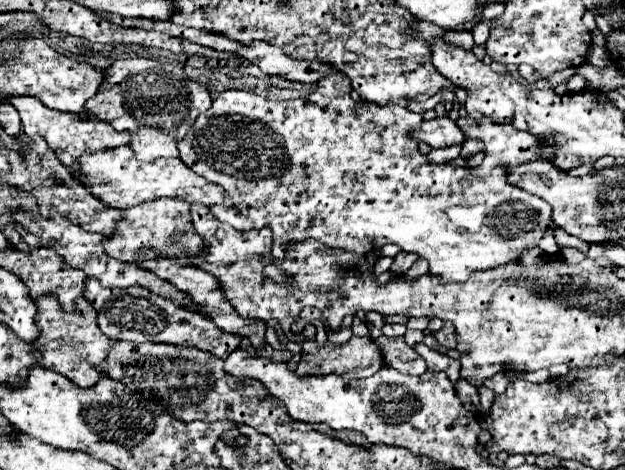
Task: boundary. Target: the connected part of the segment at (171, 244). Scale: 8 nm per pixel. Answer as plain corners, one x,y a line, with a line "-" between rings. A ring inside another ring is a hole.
159,198
153,202
145,202
141,206
127,208
117,224
115,234
111,238
105,238
105,252
117,260
135,266
137,254
141,254
141,250
153,250
163,258
177,258
177,262
193,264
193,258
197,258
197,254
203,254
203,242
201,236
193,230
189,210
191,204
181,202
177,198

